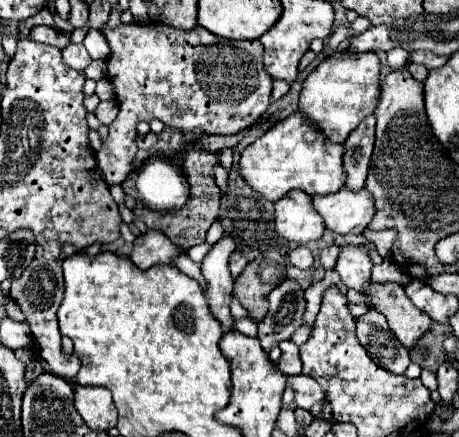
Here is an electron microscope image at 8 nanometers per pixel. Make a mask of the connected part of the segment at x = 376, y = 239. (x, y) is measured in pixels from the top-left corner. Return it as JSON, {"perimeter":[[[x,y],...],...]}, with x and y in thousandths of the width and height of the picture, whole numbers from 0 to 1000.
{"perimeter":[[[797,524],[793,529],[793,542],[806,547],[819,561],[819,570],[824,570],[824,579],[828,579],[832,593],[845,593],[850,588],[854,556],[863,547],[863,529],[802,529]]]}

